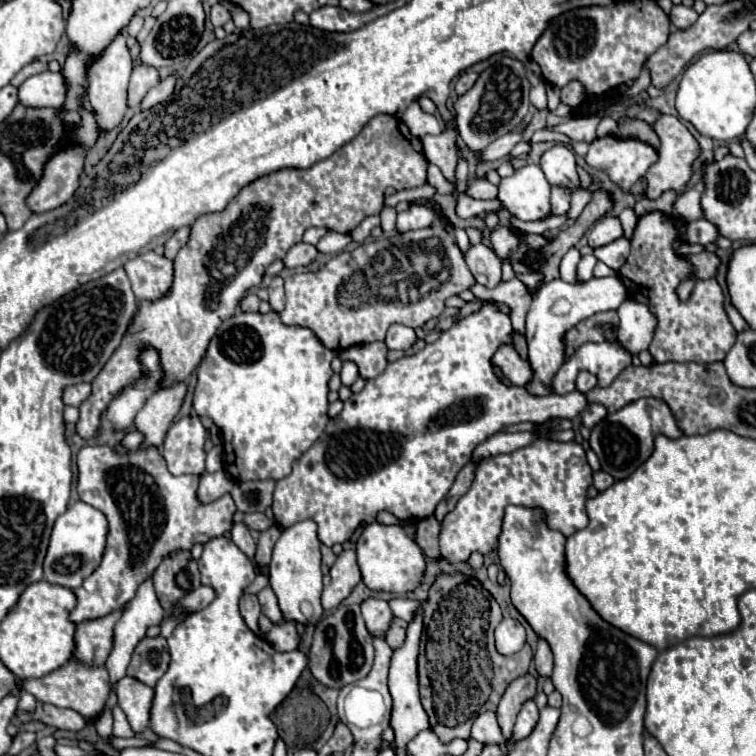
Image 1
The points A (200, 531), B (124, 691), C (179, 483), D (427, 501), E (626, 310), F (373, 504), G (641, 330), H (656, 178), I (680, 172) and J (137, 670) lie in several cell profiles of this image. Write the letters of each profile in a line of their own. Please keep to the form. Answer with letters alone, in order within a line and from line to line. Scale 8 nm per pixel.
A C
B
D F
E G
H I
J

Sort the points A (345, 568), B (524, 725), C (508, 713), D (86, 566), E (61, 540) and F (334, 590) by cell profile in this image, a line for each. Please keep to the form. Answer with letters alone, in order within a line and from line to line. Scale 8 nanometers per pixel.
A F
B
C
D E

